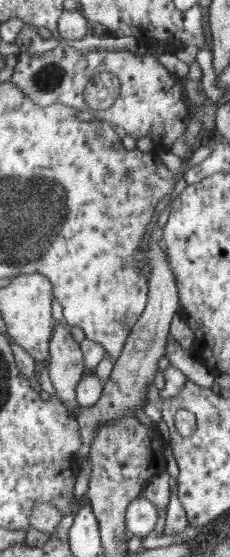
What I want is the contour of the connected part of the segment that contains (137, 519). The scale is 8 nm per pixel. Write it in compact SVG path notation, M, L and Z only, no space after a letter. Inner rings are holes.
M139 496L126 511L126 526L131 534L141 538L154 533L159 521L159 508L150 499Z

